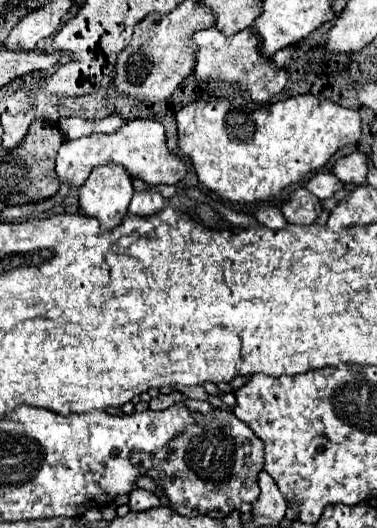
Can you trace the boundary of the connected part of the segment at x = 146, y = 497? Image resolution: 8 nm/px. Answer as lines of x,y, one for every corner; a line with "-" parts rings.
133,490
129,494
129,508
135,510
135,512
143,512
143,510
149,510
153,506
161,506
161,500
157,498
157,494
153,492
147,492
147,490

